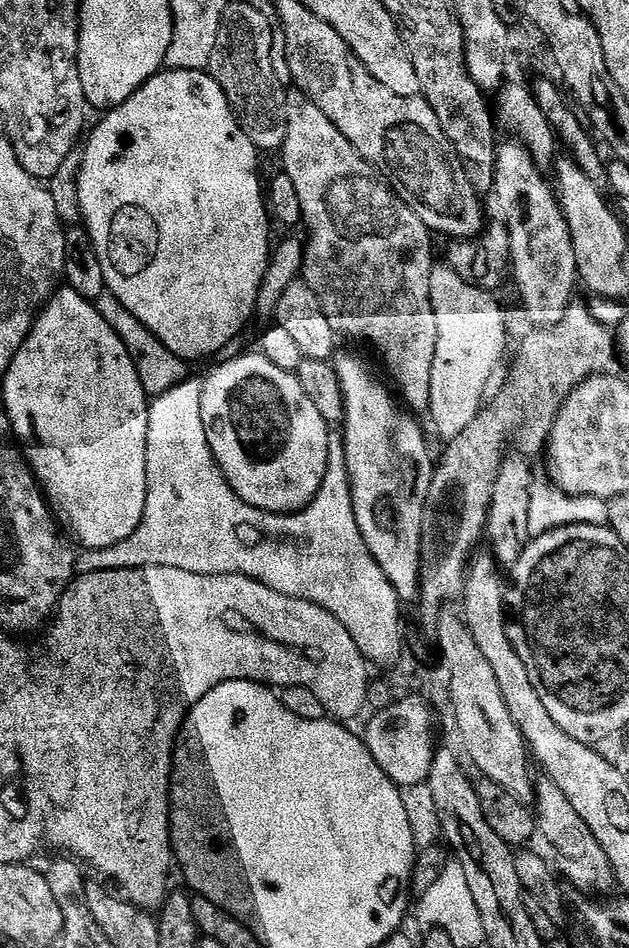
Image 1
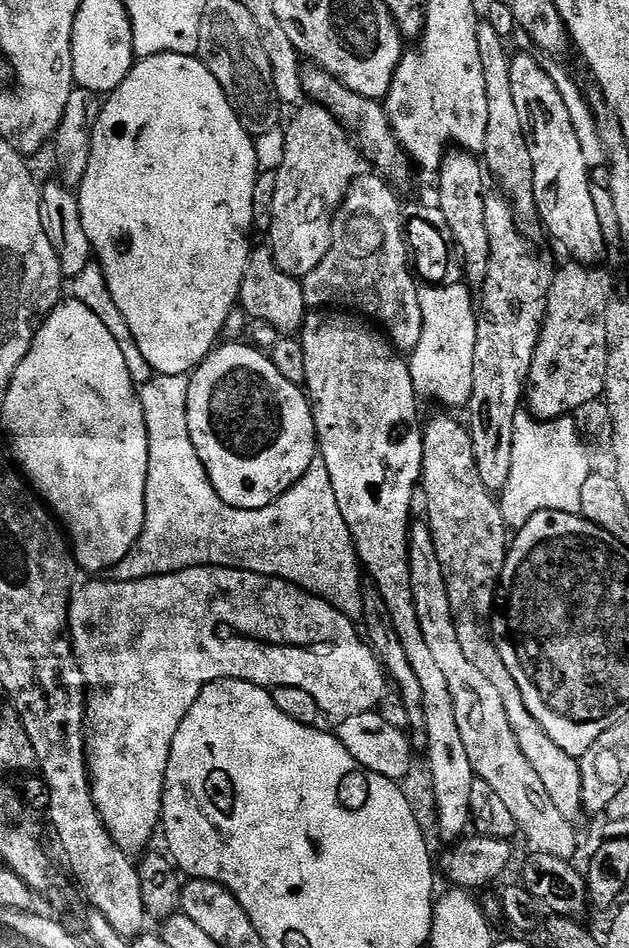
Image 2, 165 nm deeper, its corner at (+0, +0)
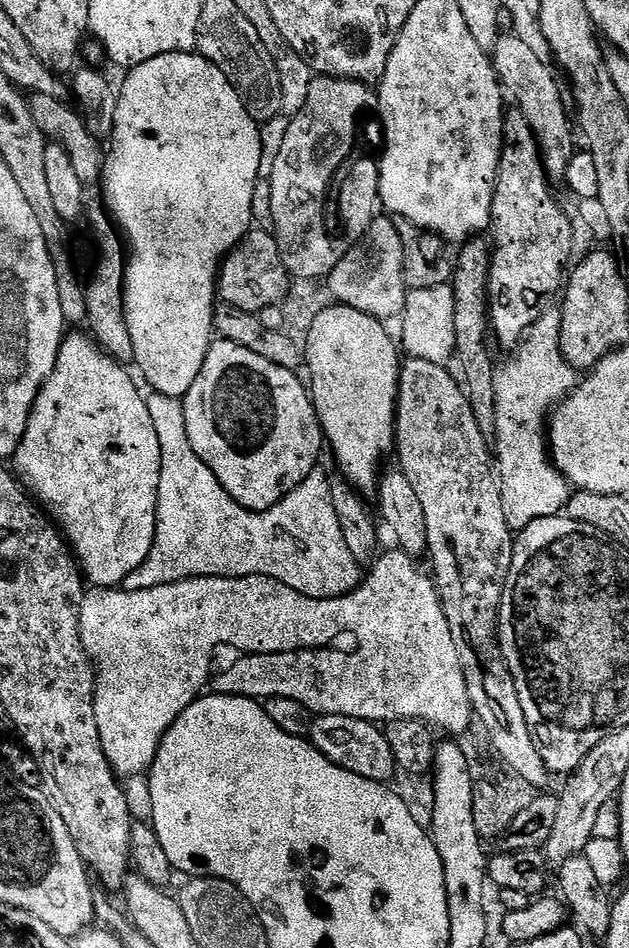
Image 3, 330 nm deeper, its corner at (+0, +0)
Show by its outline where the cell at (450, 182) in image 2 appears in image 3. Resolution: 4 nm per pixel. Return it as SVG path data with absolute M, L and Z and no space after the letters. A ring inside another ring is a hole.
M484 238L463 241L459 248L456 269L453 270L450 278L456 345L446 367L454 378L458 390L462 390L466 402L470 402L474 410L474 418L478 422L478 430L482 430L485 438L492 438L496 435L496 395L494 394L496 371L494 363L492 364L492 356L488 353L490 336L488 279L492 249L489 241Z

